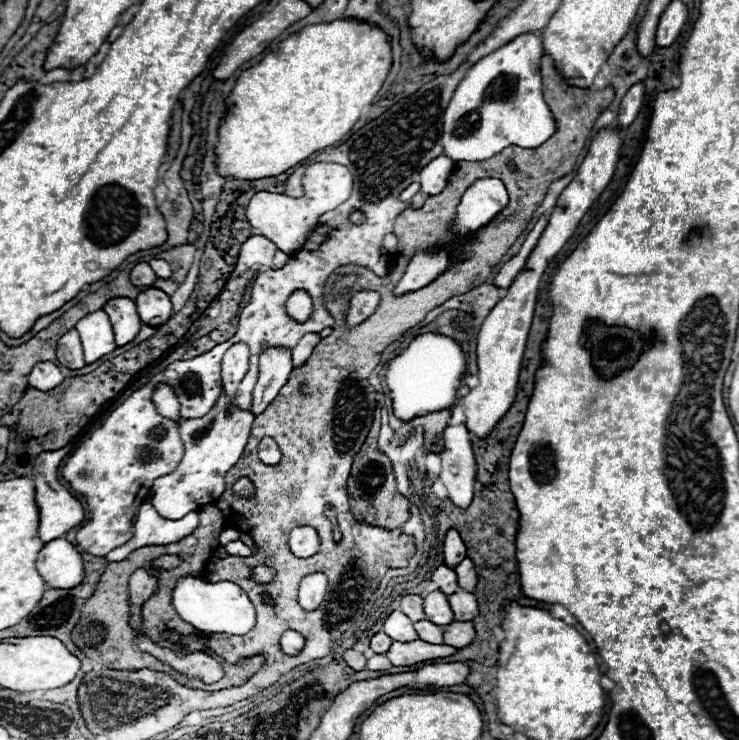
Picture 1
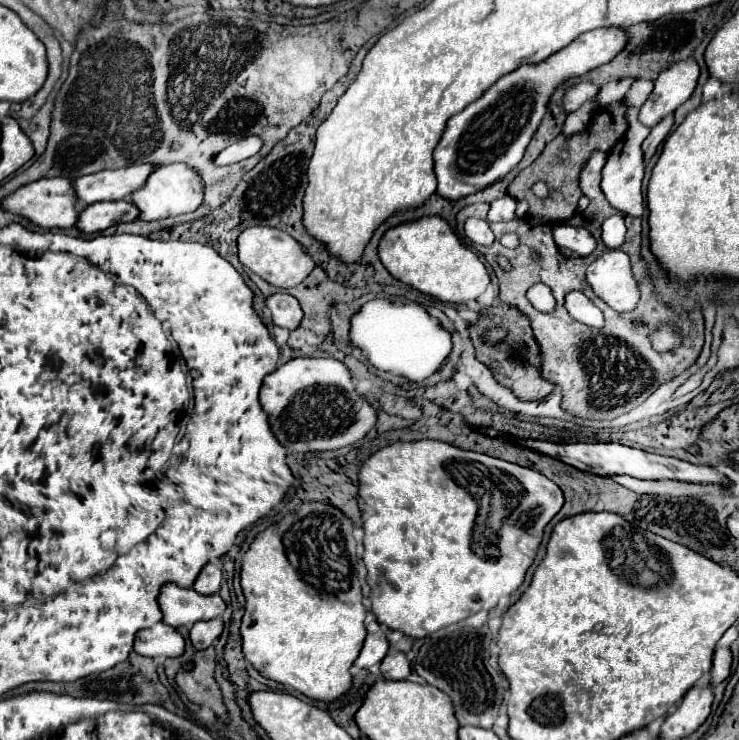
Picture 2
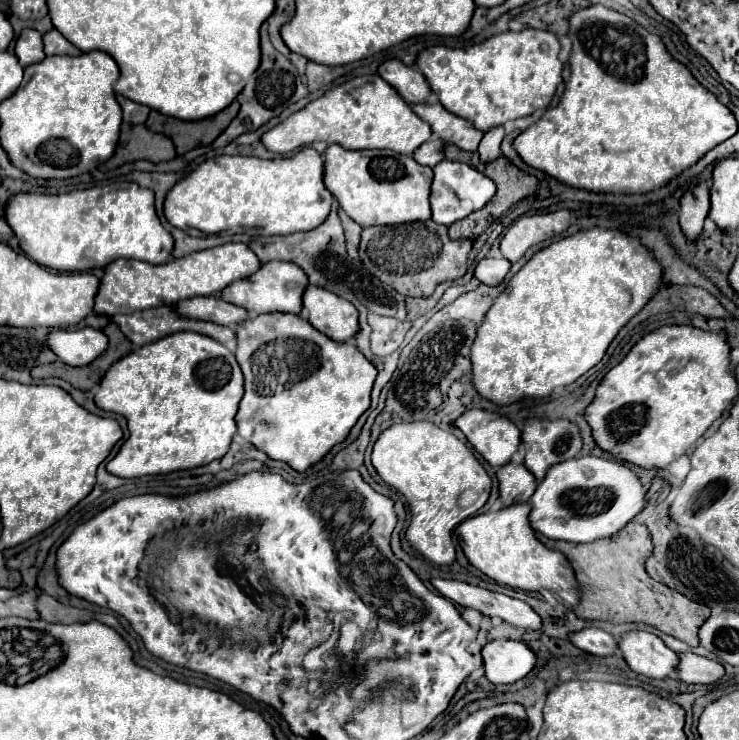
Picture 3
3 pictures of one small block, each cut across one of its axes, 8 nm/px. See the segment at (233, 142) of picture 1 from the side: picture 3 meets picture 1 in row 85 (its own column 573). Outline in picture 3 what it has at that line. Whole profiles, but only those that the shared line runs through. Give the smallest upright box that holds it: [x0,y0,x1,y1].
[470,228,662,406]

